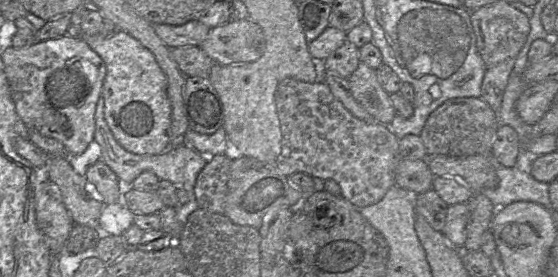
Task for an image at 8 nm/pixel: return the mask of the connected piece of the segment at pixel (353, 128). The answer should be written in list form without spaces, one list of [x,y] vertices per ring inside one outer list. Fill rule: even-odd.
[[[285,78],[275,91],[275,103],[281,127],[281,150],[275,160],[280,174],[290,177],[302,172],[323,180],[332,179],[341,188],[341,196],[358,208],[380,201],[395,185],[395,170],[399,162],[399,139],[386,125],[374,120],[365,121],[352,115],[332,94],[324,80],[313,83]]]

